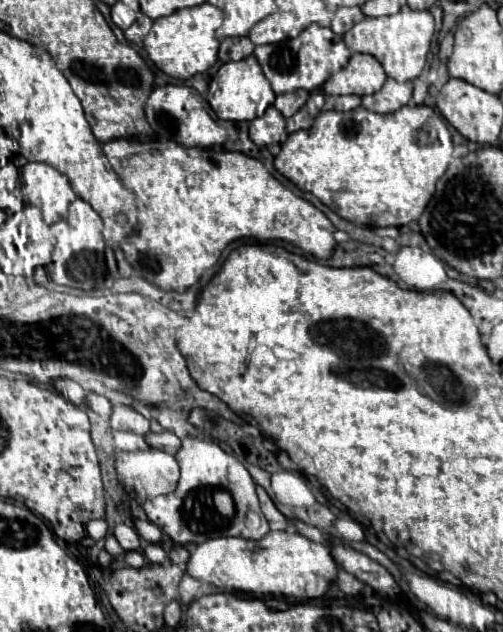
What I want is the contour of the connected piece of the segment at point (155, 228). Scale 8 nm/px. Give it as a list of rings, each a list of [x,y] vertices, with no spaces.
[[[114,139],[104,143],[102,151],[124,187],[136,197],[138,233],[122,239],[120,251],[132,265],[134,273],[148,281],[188,281],[188,287],[192,287],[206,269],[218,263],[220,253],[230,243],[242,239],[254,239],[260,243],[282,239],[318,259],[328,259],[334,251],[336,227],[326,219],[326,215],[280,185],[260,161],[244,153],[182,147],[174,141],[140,139]]]

